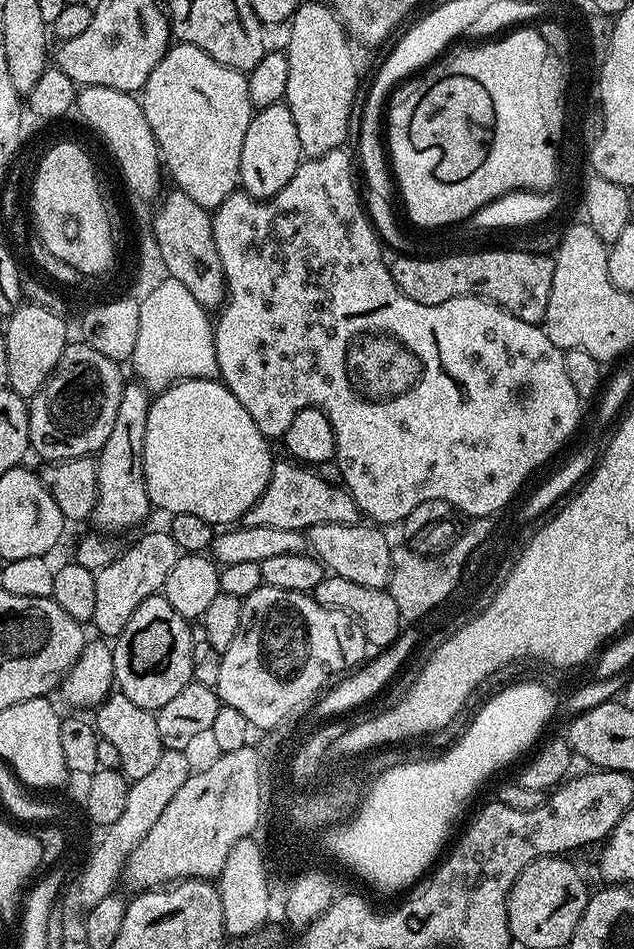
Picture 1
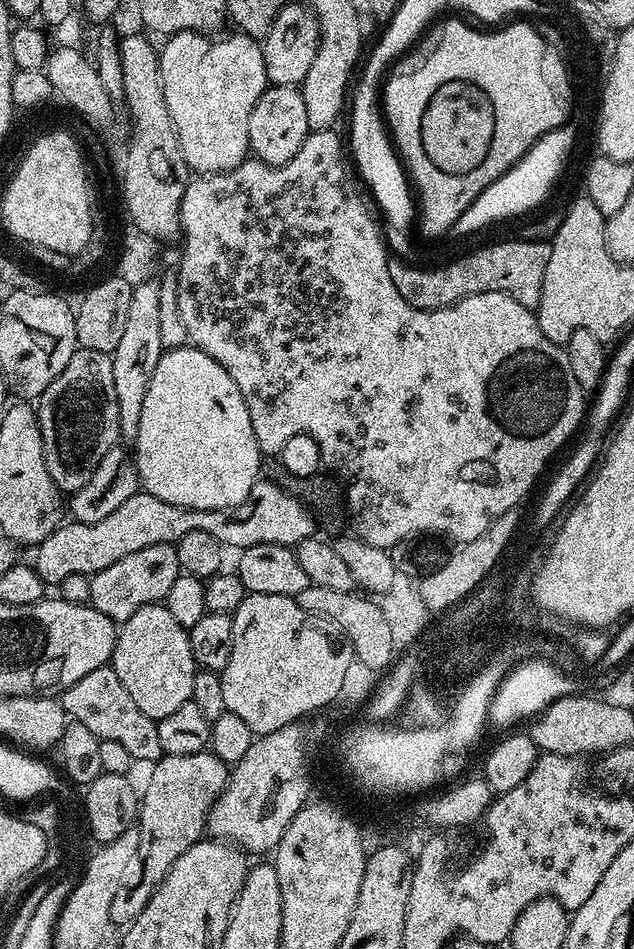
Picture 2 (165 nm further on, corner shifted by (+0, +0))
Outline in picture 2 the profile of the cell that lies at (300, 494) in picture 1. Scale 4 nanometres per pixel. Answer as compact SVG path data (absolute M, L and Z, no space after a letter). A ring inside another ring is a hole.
M263 478L256 481L246 502L236 508L222 510L194 510L186 506L174 506L141 490L126 498L126 502L122 502L122 506L114 510L114 514L101 518L98 522L61 523L35 549L34 567L36 573L44 579L45 585L58 586L62 578L70 578L70 574L82 574L91 578L98 570L106 570L106 566L126 558L126 554L134 554L134 550L159 544L175 545L194 530L202 530L218 538L225 549L243 550L255 544L295 546L304 540L313 539L317 535L316 528L318 529L317 517L307 504L282 490L282 486L272 480Z

